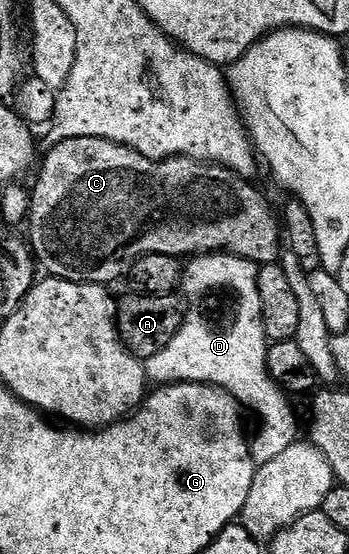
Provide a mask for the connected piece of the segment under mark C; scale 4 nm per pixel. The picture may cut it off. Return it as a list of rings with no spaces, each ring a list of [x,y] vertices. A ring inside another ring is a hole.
[[[70,138],[69,140],[63,140],[57,144],[52,144],[49,147],[49,152],[42,156],[42,163],[39,165],[36,176],[36,189],[33,187],[30,192],[30,211],[26,221],[26,229],[28,228],[27,235],[30,237],[30,247],[34,253],[34,259],[41,269],[44,268],[49,277],[57,280],[69,280],[70,282],[82,282],[83,284],[103,284],[105,286],[111,285],[111,280],[116,280],[120,275],[127,273],[131,269],[132,265],[140,259],[141,256],[146,254],[166,254],[167,256],[175,256],[177,258],[191,258],[197,254],[207,254],[210,252],[231,252],[233,256],[241,256],[243,260],[250,260],[253,264],[259,266],[261,264],[274,264],[281,259],[282,256],[282,228],[278,223],[278,216],[272,213],[272,208],[268,205],[267,200],[258,189],[252,185],[251,179],[238,175],[237,172],[232,172],[229,168],[223,168],[221,164],[209,164],[207,160],[191,160],[189,156],[167,156],[164,160],[151,160],[146,158],[146,154],[138,154],[138,150],[133,148],[127,148],[125,144],[119,144],[118,142],[110,142],[109,140],[103,140],[102,138]]]

